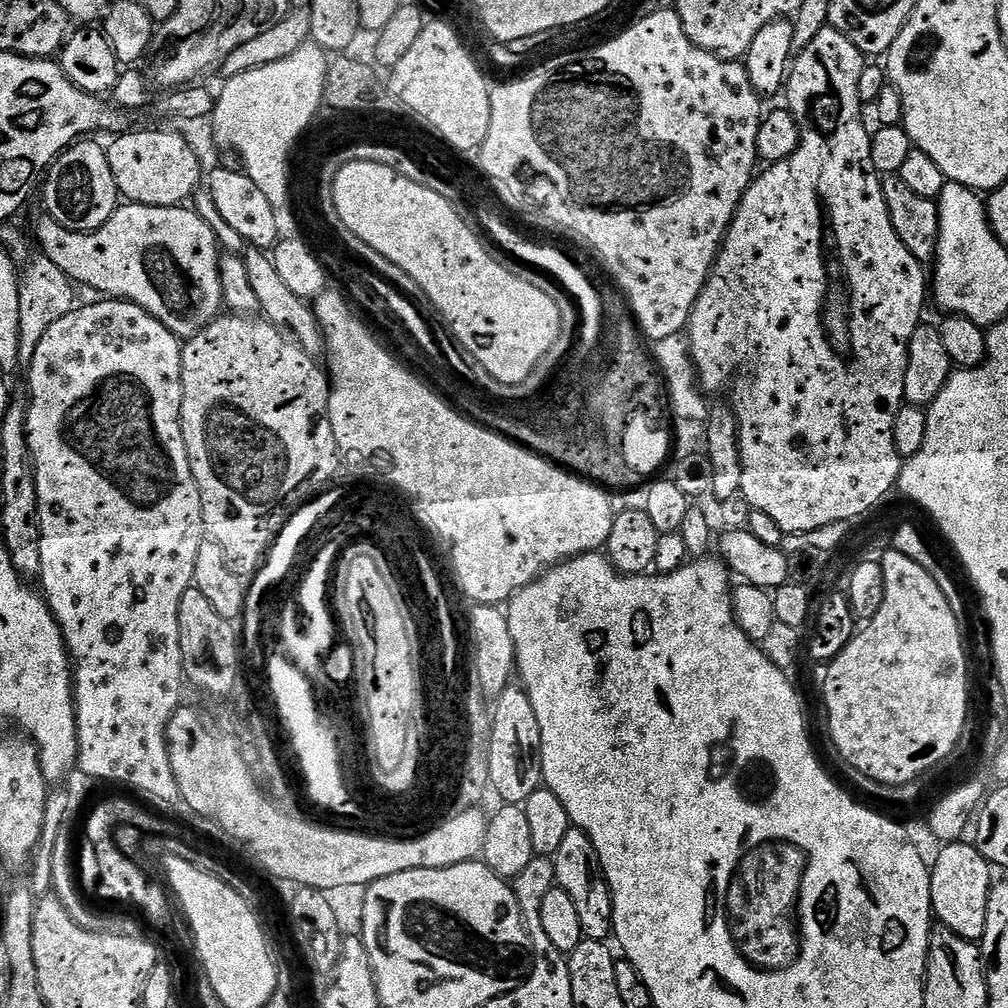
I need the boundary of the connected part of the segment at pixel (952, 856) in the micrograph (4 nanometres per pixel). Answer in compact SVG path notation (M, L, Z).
M964 840L952 841L943 845L933 864L931 865L931 902L933 915L937 921L945 928L953 930L960 937L978 942L985 930L986 902L989 901L989 890L994 877L991 876L992 866L981 854L973 843Z

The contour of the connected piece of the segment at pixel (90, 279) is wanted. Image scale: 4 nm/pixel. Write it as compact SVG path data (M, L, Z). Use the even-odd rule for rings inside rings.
M124 202L102 227L93 232L75 232L59 224L50 215L44 214L41 217L36 224L36 240L44 251L41 252L43 259L58 266L77 285L85 284L86 287L100 292L96 294L129 300L131 304L142 306L146 314L158 318L162 326L181 338L197 336L210 321L221 315L224 308L220 281L222 249L216 241L214 231L210 230L191 207L167 208Z

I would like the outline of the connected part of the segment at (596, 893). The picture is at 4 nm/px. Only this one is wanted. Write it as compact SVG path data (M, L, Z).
M572 828L566 834L562 846L558 846L554 857L556 865L556 884L566 894L570 894L582 925L585 940L607 941L612 936L612 919L614 906L610 886L604 877L602 866L598 862L598 854L594 850L594 842L580 828Z

